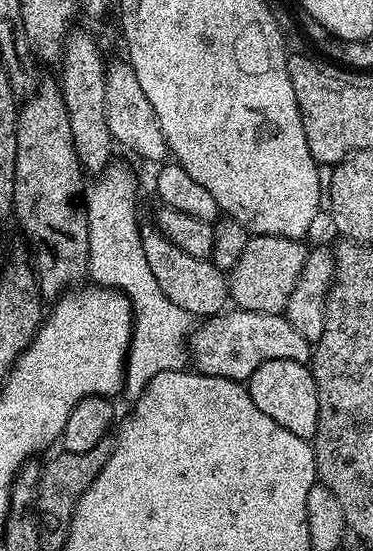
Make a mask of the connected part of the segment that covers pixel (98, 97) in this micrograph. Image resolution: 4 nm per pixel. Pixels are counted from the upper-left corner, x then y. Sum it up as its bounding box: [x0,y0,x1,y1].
[62,31,117,174]

